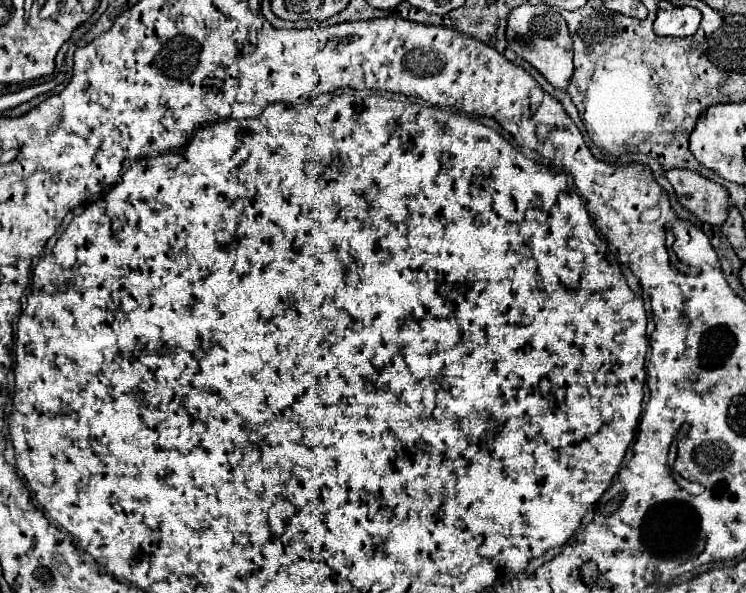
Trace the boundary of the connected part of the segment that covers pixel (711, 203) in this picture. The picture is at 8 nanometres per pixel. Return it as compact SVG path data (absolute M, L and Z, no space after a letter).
M670 168L664 174L674 188L678 202L700 222L720 226L728 214L728 192L724 186L686 168Z

